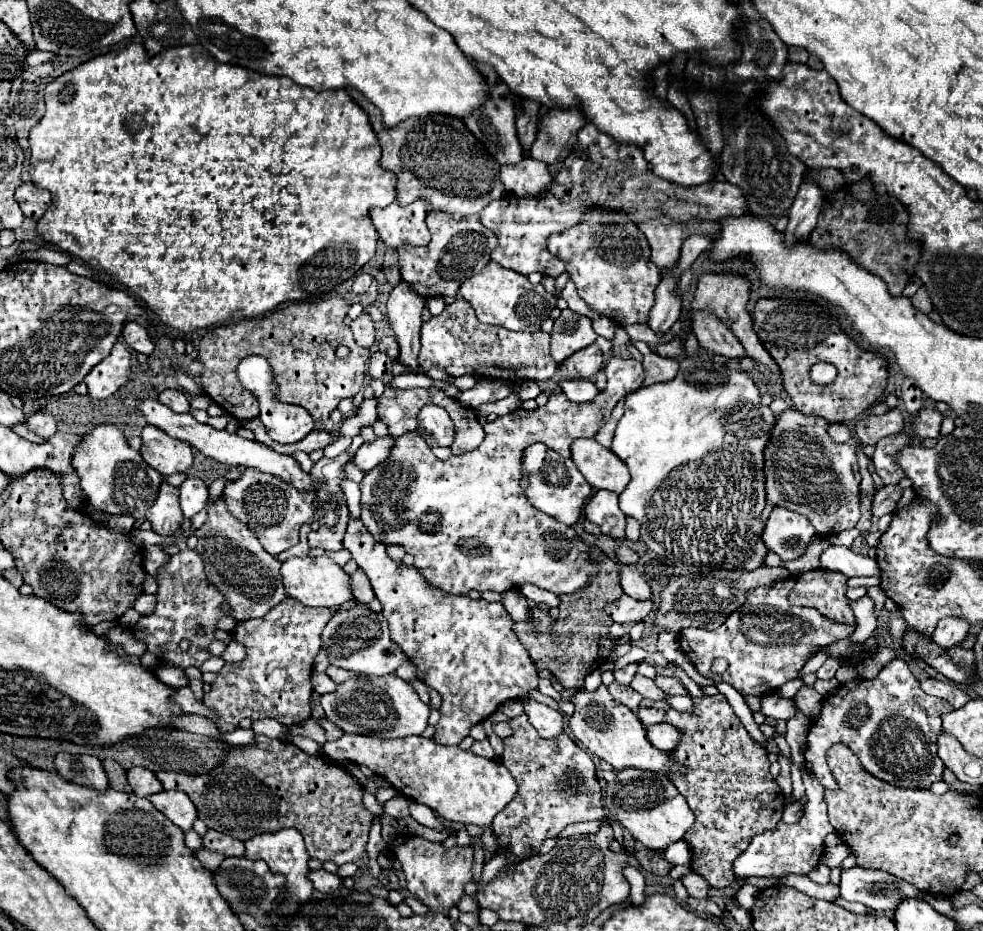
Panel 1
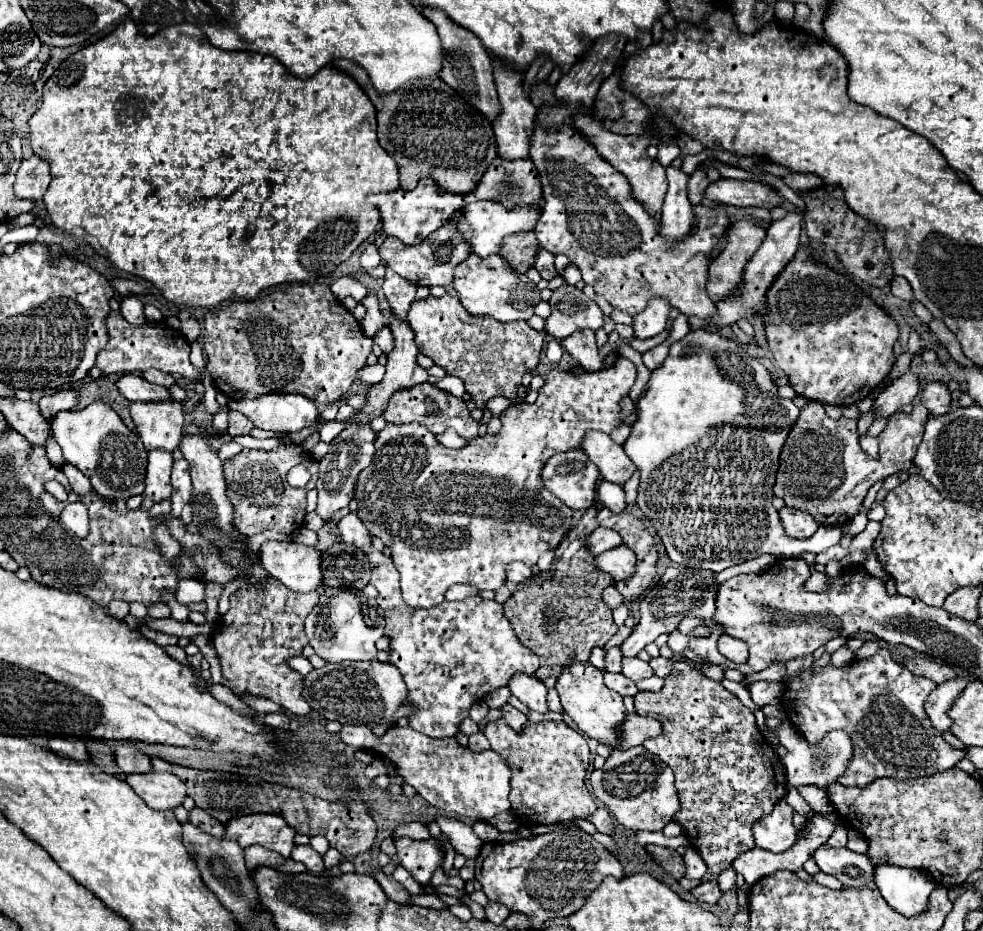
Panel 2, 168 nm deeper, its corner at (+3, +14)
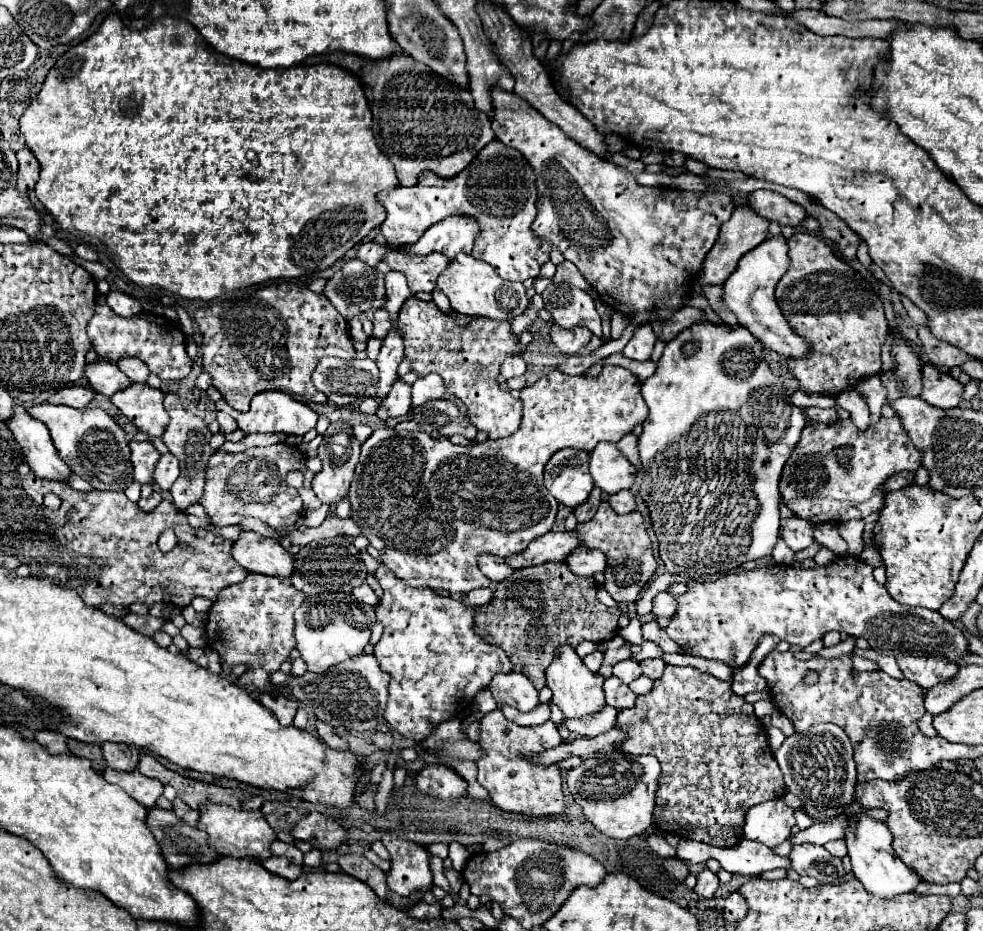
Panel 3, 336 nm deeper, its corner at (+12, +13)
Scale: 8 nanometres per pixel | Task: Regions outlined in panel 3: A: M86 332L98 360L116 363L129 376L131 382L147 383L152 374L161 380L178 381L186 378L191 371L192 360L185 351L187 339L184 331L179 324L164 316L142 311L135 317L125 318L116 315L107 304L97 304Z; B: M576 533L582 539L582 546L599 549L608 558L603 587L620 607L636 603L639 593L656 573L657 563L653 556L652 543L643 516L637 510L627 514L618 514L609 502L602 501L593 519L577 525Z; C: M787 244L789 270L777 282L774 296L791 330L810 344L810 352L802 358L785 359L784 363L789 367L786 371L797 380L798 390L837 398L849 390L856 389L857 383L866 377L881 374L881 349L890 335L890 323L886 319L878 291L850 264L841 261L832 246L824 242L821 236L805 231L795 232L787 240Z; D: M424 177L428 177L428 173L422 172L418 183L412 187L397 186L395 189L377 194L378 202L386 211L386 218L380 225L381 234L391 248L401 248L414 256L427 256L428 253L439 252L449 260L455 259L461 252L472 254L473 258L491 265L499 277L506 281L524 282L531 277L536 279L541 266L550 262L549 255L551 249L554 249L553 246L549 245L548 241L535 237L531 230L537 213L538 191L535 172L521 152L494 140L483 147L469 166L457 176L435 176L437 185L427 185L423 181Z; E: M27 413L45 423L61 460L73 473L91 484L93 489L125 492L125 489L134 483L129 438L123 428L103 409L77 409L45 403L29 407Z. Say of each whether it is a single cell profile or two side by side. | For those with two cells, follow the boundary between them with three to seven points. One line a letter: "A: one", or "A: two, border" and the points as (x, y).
A: two, border (115, 362), (124, 356), (135, 357), (144, 362), (152, 373)
B: one
C: one
D: two, border (399, 247), (412, 244), (434, 223), (446, 216), (469, 215), (479, 226), (472, 253)
E: one

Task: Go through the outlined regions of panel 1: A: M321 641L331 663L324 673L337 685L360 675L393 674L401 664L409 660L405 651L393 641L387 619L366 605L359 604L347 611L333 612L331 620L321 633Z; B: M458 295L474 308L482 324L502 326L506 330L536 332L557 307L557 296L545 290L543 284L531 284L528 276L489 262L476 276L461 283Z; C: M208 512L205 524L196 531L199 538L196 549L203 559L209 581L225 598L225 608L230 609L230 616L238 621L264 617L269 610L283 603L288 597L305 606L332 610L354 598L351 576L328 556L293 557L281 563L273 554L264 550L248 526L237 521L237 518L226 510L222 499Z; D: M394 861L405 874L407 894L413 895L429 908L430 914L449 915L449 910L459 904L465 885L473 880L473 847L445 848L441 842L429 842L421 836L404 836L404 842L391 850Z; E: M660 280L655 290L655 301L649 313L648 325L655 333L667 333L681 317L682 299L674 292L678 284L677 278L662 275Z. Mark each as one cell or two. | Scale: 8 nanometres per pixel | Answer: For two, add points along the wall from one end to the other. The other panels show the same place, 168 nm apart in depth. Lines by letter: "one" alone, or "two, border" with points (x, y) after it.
A: two, border (331, 664), (346, 669), (360, 674)
B: one
C: two, border (282, 563), (280, 565), (280, 575), (288, 596)
D: one
E: one

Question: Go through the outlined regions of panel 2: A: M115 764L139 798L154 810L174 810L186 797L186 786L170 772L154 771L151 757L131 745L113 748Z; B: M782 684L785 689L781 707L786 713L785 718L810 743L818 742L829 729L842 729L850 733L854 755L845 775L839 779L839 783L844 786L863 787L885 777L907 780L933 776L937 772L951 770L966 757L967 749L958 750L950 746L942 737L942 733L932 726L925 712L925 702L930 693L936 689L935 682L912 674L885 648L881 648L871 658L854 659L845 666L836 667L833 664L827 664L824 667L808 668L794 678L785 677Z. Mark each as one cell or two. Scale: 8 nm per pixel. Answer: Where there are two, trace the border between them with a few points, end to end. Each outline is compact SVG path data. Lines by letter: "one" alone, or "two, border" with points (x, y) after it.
A: two, border (152, 768), (150, 771), (133, 772), (125, 775)
B: one

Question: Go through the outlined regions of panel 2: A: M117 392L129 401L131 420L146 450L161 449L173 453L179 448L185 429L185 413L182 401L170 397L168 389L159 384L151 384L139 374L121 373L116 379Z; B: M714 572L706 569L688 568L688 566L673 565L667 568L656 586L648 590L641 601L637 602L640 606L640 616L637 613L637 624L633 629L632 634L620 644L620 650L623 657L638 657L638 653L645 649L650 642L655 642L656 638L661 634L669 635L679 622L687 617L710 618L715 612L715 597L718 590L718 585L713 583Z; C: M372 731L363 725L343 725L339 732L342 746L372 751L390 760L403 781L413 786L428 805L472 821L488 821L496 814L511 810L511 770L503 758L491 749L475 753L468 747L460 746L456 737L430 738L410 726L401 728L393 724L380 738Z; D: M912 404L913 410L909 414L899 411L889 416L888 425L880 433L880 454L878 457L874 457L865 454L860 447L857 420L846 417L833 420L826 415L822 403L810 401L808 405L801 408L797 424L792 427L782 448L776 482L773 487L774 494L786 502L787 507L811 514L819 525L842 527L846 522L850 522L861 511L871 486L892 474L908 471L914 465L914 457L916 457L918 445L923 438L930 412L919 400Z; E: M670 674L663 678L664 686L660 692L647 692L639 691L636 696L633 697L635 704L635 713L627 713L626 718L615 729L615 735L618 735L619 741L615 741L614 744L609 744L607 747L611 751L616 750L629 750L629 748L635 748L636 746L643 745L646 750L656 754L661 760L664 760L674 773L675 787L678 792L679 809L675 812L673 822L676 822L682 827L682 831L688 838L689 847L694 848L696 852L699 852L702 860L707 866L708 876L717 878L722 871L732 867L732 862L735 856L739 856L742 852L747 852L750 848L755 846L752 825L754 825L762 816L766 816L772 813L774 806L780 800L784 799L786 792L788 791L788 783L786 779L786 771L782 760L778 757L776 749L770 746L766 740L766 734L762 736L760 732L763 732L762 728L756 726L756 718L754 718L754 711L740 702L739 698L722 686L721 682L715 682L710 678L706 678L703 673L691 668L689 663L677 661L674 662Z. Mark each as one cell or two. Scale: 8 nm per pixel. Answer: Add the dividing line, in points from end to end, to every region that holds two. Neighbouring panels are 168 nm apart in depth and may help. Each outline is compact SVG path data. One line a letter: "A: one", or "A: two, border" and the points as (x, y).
A: two, border (171, 398), (150, 401), (129, 402)
B: one
C: one
D: one
E: two, border (635, 713), (653, 718), (660, 725), (660, 731), (652, 738), (648, 738), (643, 744)

